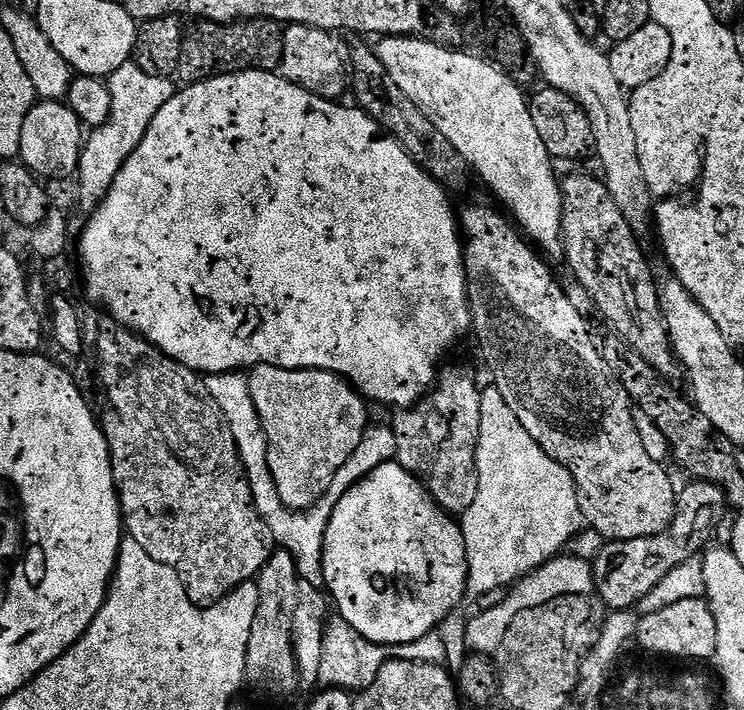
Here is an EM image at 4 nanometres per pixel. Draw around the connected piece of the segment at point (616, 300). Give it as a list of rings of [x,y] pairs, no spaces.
[[[592,176],[563,177],[564,213],[562,214],[562,230],[564,231],[564,255],[572,267],[575,283],[582,285],[596,303],[596,312],[604,315],[604,320],[617,332],[619,339],[631,351],[636,352],[665,380],[675,381],[678,361],[672,350],[668,323],[664,320],[664,311],[660,308],[660,290],[657,277],[652,277],[652,268],[636,241],[637,233],[631,222],[622,214],[618,202],[609,194],[603,179]]]

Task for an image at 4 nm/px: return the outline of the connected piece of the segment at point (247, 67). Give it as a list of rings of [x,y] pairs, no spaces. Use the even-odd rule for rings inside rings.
[[[197,20],[187,25],[182,42],[182,58],[178,69],[179,79],[184,79],[185,85],[197,84],[215,76],[228,76],[231,72],[276,72],[282,62],[282,42],[284,41],[284,28],[274,20],[238,20],[235,24],[219,24],[213,20]]]

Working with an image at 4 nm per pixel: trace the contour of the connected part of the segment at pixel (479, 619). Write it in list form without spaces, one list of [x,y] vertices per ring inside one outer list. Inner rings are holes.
[[[561,554],[546,561],[540,568],[535,568],[527,576],[517,580],[507,589],[502,603],[494,606],[494,610],[477,611],[472,621],[467,621],[462,632],[463,643],[467,644],[473,653],[481,656],[495,657],[498,646],[502,646],[502,638],[509,628],[510,622],[518,618],[523,608],[530,606],[546,606],[546,602],[554,602],[554,598],[563,596],[591,596],[596,592],[596,576],[592,573],[589,561],[571,554]]]

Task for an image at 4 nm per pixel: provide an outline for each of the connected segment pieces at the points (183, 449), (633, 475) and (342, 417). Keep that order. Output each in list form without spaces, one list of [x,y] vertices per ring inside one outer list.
[[[111,318],[101,319],[100,333],[96,339],[94,351],[96,351],[96,364],[100,367],[100,384],[104,387],[105,394],[108,395],[109,406],[112,407],[112,413],[106,418],[103,417],[102,427],[104,436],[108,439],[108,453],[112,459],[112,473],[116,483],[116,493],[120,499],[120,515],[127,535],[132,536],[134,542],[138,542],[138,546],[142,546],[142,550],[146,550],[146,554],[150,554],[150,558],[154,558],[154,562],[162,562],[162,566],[170,566],[170,570],[174,570],[178,574],[184,592],[192,604],[201,606],[214,604],[223,596],[230,595],[238,586],[255,581],[256,577],[260,575],[260,571],[266,566],[266,562],[271,558],[277,547],[277,542],[272,536],[270,526],[261,518],[254,506],[254,498],[240,461],[238,448],[234,442],[234,434],[230,430],[218,402],[214,402],[214,398],[210,398],[210,390],[206,390],[204,385],[204,376],[182,366],[165,352],[159,352],[149,340],[145,340],[131,328],[117,324]]]
[[[472,204],[464,213],[461,211],[458,216],[458,227],[462,233],[464,245],[464,273],[468,276],[468,304],[472,308],[472,327],[474,336],[480,339],[480,348],[484,351],[489,366],[492,367],[492,376],[496,379],[493,380],[494,387],[502,394],[502,398],[506,398],[506,406],[510,406],[510,410],[514,410],[514,414],[518,414],[518,422],[522,422],[522,426],[526,426],[526,434],[530,434],[530,438],[534,438],[534,442],[538,442],[538,446],[542,446],[542,450],[546,450],[546,454],[550,454],[550,458],[558,461],[574,478],[580,515],[587,527],[602,534],[605,541],[657,536],[659,532],[665,532],[672,525],[672,519],[676,517],[677,485],[672,485],[672,480],[668,477],[666,470],[668,468],[664,464],[654,462],[646,454],[646,446],[642,444],[638,430],[635,429],[634,405],[628,399],[626,390],[613,372],[605,353],[604,356],[600,353],[600,348],[596,345],[591,330],[588,329],[589,321],[582,314],[578,314],[578,310],[574,310],[570,298],[566,298],[562,284],[552,277],[551,270],[544,265],[545,257],[521,235],[513,221],[503,211],[500,212],[495,212],[494,209],[487,208],[484,204]]]
[[[257,364],[255,368],[247,373],[247,378],[250,398],[254,398],[254,410],[258,410],[258,418],[262,422],[262,430],[268,439],[268,465],[270,466],[270,474],[274,478],[274,486],[278,490],[278,498],[282,498],[285,506],[293,510],[312,508],[315,504],[319,504],[322,497],[326,494],[334,474],[338,474],[338,470],[342,470],[342,466],[346,466],[346,462],[356,453],[358,446],[364,441],[364,434],[370,427],[370,421],[368,421],[369,405],[364,397],[348,383],[345,377],[326,370],[318,370],[317,368],[279,368],[269,364]]]

